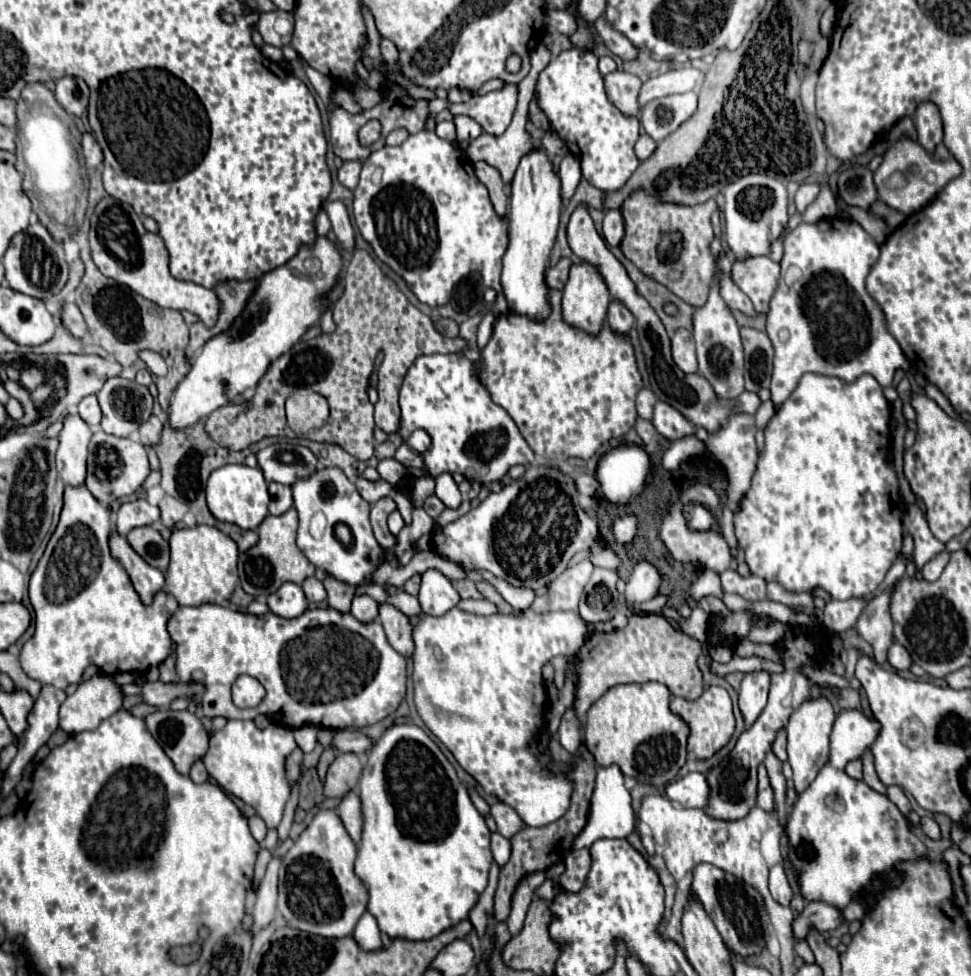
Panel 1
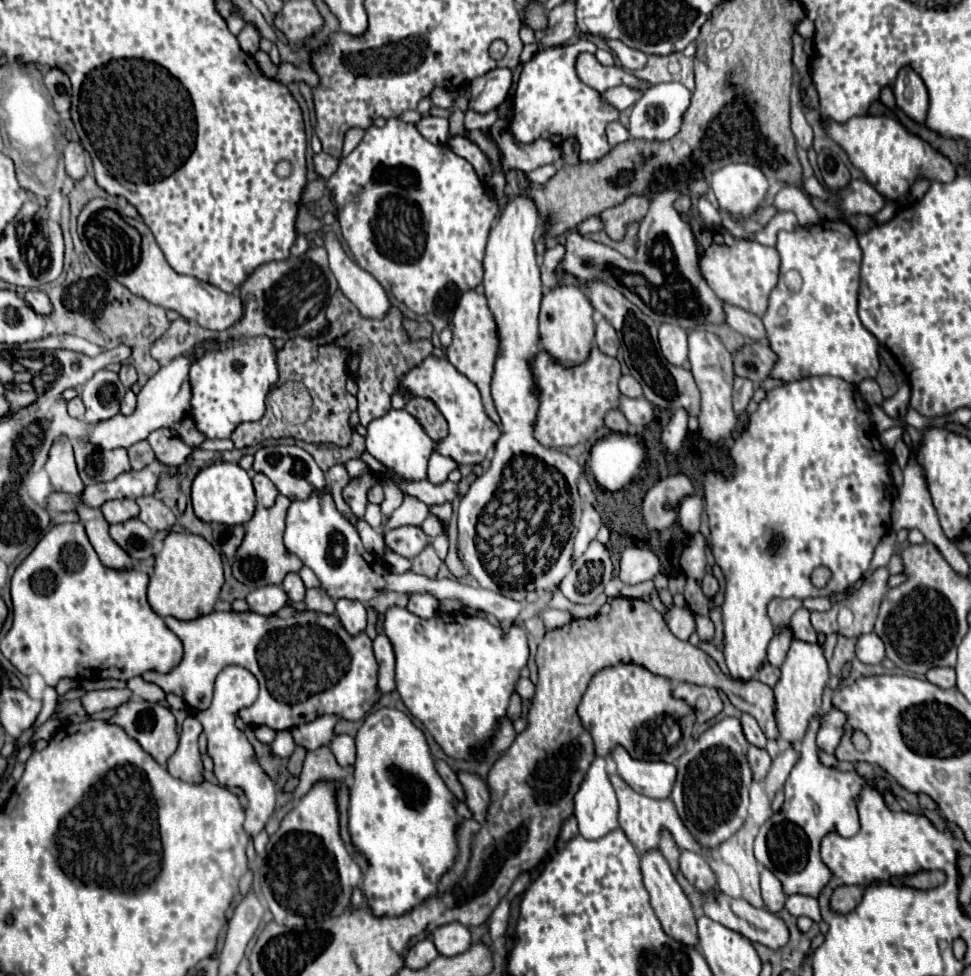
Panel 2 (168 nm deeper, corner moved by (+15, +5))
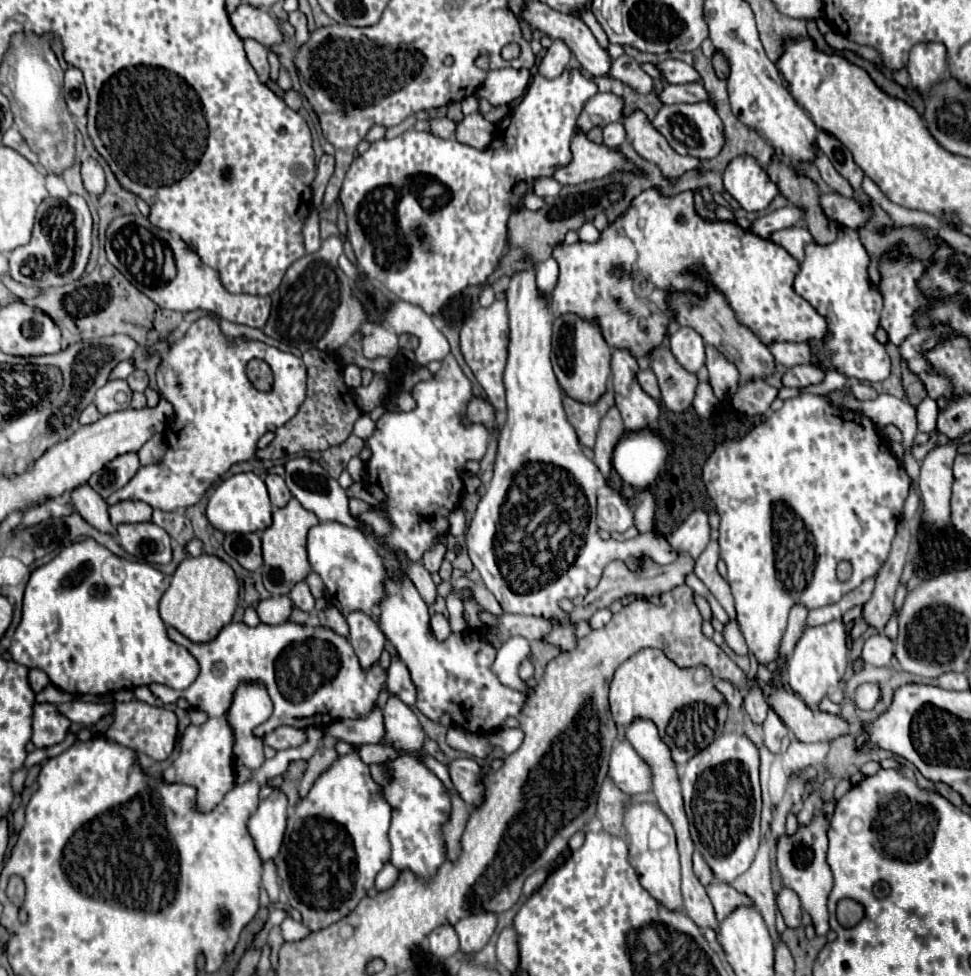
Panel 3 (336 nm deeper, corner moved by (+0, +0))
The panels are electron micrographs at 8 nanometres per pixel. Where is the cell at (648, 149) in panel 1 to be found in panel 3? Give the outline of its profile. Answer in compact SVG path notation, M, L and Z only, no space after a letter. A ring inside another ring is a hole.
M615 121L603 129L603 143L607 147L619 147L625 141L627 141L627 133L625 133L625 127L621 121Z

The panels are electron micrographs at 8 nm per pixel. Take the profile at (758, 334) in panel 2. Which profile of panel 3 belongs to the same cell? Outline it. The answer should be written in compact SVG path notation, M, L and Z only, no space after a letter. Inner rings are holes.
M773 341L767 345L771 355L785 367L799 365L799 363L815 363L815 357L807 343L781 343Z

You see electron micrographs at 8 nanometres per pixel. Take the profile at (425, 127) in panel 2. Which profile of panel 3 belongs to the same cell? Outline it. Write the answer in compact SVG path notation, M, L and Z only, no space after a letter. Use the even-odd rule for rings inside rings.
M429 117L429 119L425 119L425 121L417 121L415 129L419 129L419 131L429 131L429 133L441 137L441 139L451 139L451 137L455 135L457 125L455 125L451 119L447 119L447 117L443 117L443 119Z

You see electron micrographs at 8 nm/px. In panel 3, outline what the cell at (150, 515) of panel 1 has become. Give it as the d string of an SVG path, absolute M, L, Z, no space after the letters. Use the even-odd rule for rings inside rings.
M121 501L109 507L111 523L117 527L121 523L145 523L151 521L153 509L143 501Z

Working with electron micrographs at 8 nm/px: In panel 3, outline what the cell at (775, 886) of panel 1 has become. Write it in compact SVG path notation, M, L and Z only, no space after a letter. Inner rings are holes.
M783 887L777 893L777 907L787 923L787 927L799 927L801 925L801 903L793 889Z

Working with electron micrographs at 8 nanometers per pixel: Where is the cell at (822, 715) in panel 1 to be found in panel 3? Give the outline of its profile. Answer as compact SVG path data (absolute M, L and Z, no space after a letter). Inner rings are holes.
M831 621L827 625L809 627L803 631L801 639L795 645L795 651L787 659L787 675L789 685L799 695L807 707L817 709L821 699L829 695L831 687L837 687L843 679L845 667L847 667L847 641L845 641L845 629L841 621Z

